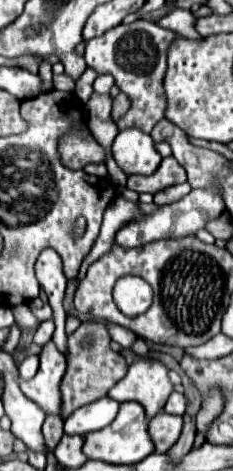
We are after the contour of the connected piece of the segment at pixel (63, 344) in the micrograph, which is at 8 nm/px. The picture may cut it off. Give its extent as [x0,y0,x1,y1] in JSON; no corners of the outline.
[36,249,68,355]

